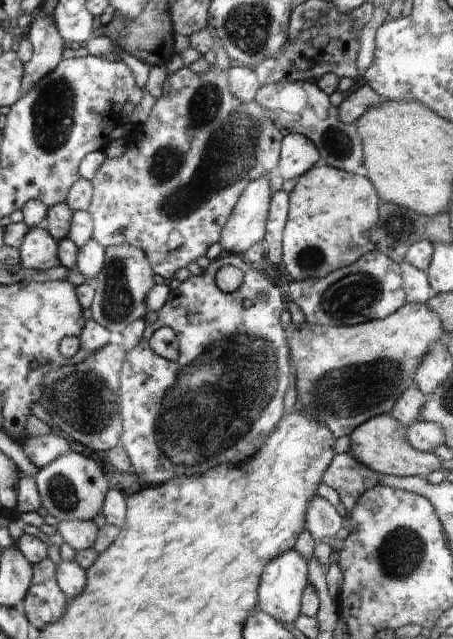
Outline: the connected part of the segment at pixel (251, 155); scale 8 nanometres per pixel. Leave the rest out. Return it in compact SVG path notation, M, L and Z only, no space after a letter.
M208 23L207 29L211 37L213 37L213 45L216 53L214 69L199 74L191 71L189 67L183 67L169 74L169 82L171 82L169 94L162 94L162 96L156 100L149 118L147 118L147 121L141 126L143 132L131 134L129 138L126 138L126 152L124 155L116 159L108 158L92 182L94 184L94 199L89 212L94 216L96 228L94 238L106 249L113 245L120 245L123 243L140 248L145 253L145 256L148 257L148 260L151 262L151 267L156 271L157 276L163 276L166 280L168 278L174 278L173 274L175 274L179 268L185 268L189 262L195 262L199 256L203 256L203 254L207 252L207 248L209 248L211 244L219 242L219 238L221 238L221 228L225 226L231 214L231 210L233 210L233 206L235 206L235 203L239 200L245 187L255 179L267 177L267 174L269 174L273 168L277 168L277 162L280 162L279 148L281 148L283 133L273 124L267 111L255 99L249 102L240 101L232 93L228 85L228 72L234 65L222 46L222 40L219 38L216 28L213 28L213 26Z

